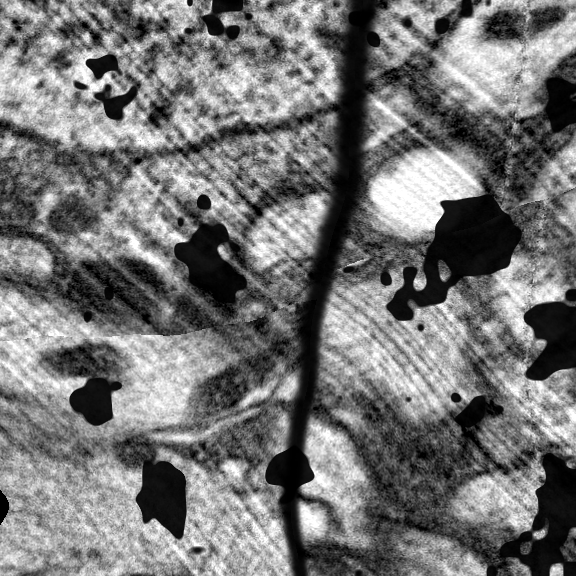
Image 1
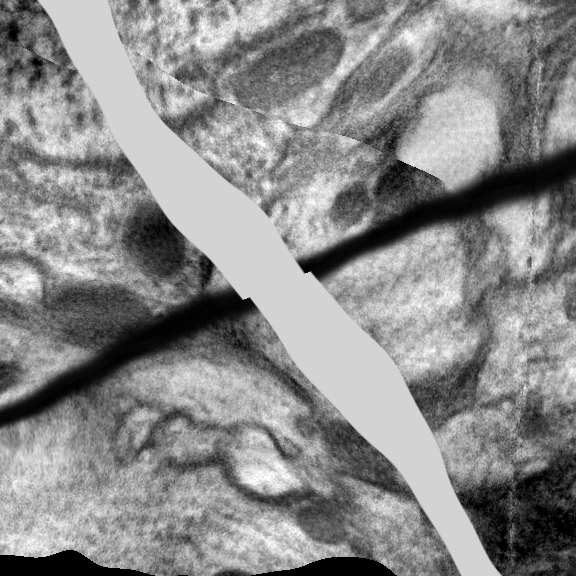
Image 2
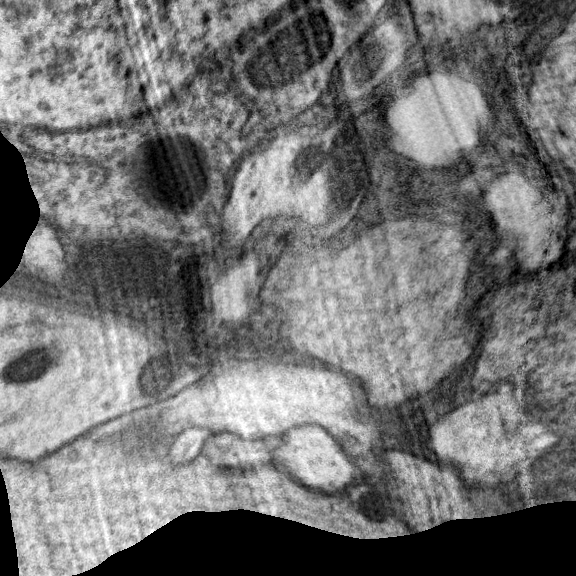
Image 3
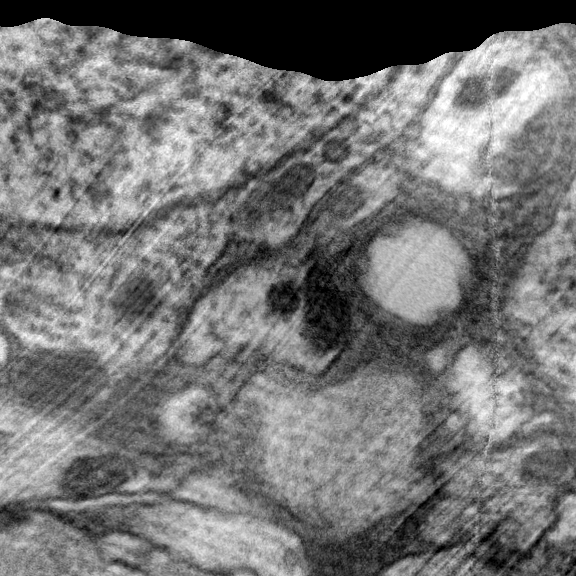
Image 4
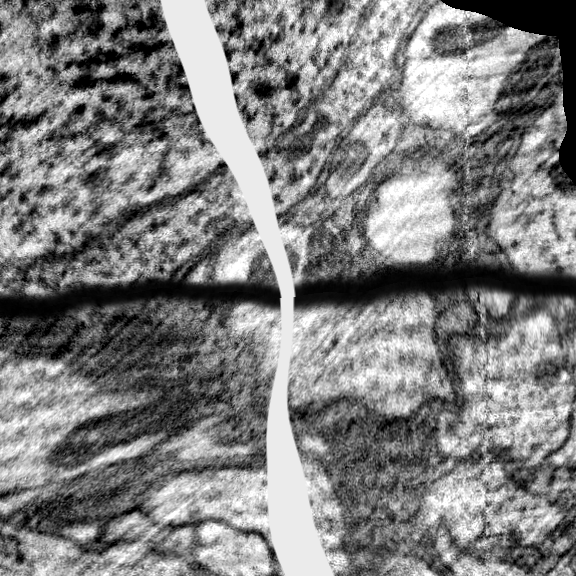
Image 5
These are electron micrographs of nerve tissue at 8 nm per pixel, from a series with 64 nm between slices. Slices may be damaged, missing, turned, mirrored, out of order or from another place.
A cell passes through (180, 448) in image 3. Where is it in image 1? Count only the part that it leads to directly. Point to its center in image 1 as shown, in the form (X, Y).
(234, 472)

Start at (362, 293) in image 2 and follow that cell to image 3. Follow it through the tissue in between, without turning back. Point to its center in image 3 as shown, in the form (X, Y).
(387, 310)

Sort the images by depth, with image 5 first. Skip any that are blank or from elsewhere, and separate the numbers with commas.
5, 1, 4, 2, 3

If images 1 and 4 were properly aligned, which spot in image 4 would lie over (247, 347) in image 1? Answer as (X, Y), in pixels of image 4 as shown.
(136, 438)

